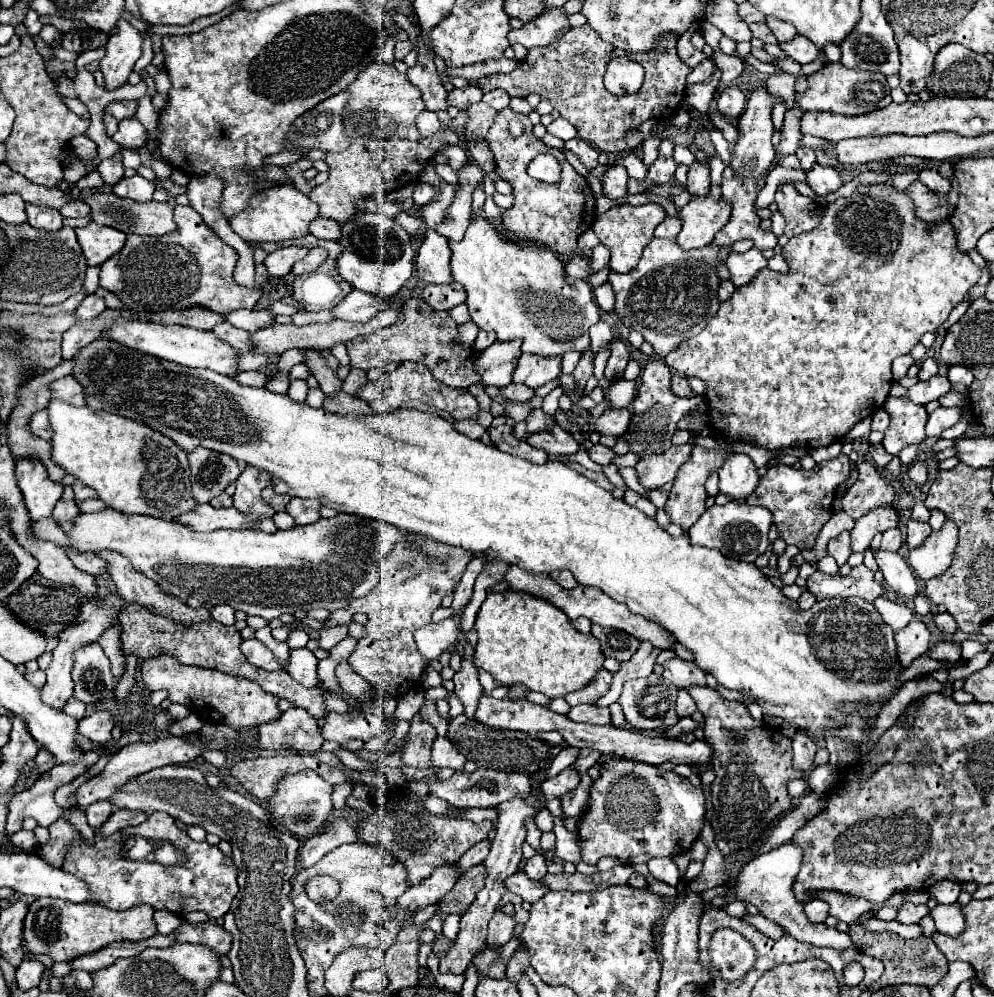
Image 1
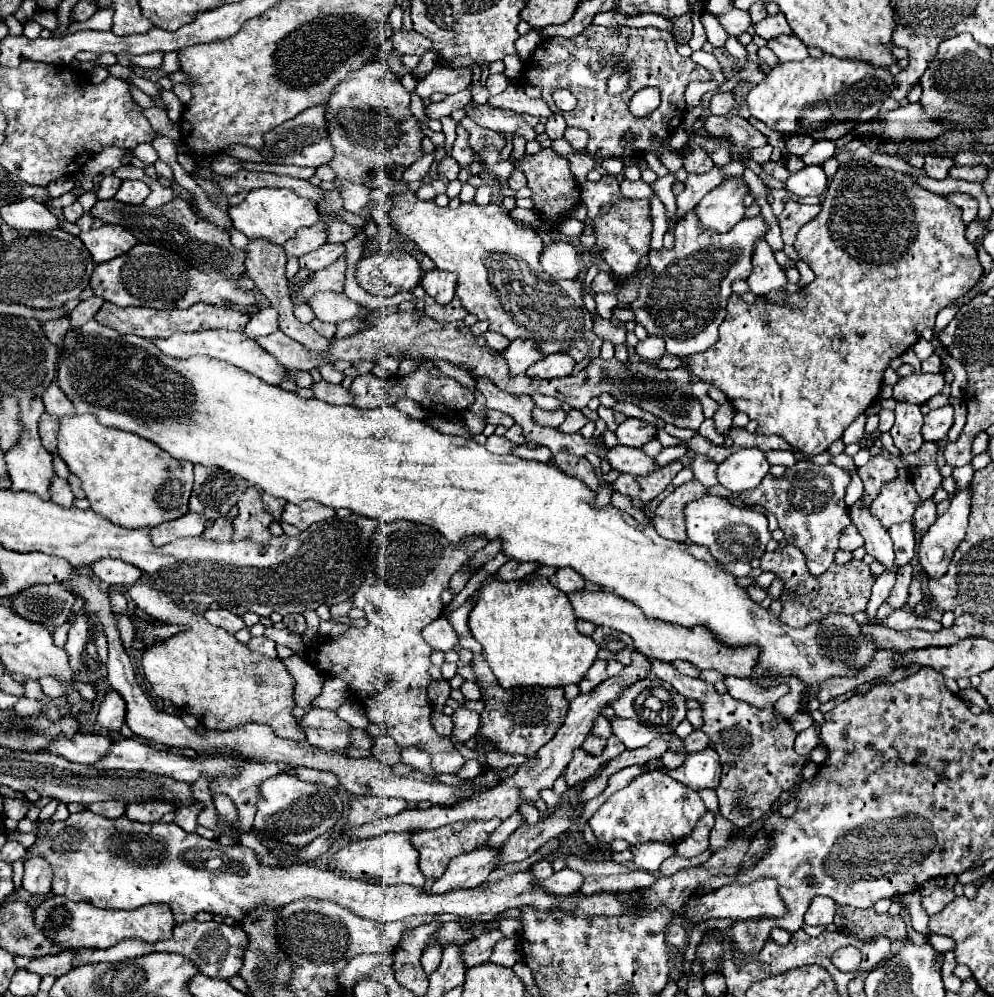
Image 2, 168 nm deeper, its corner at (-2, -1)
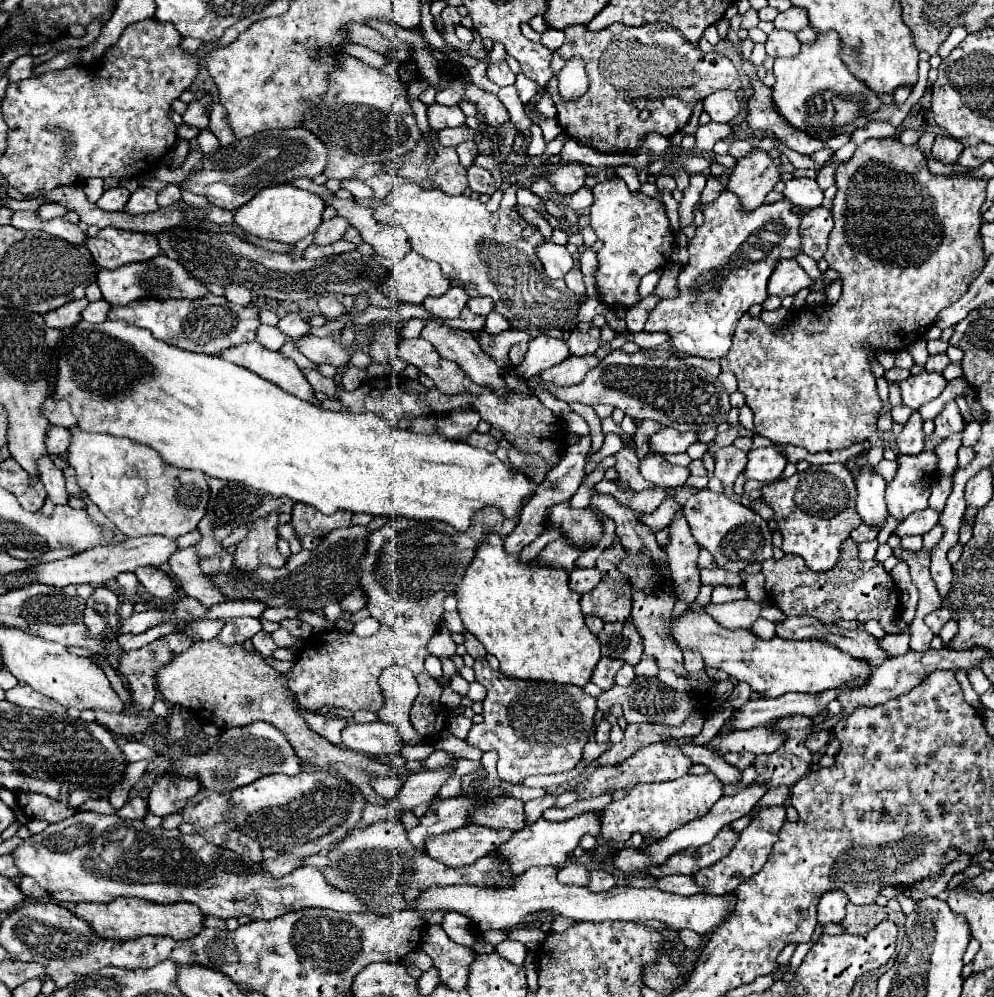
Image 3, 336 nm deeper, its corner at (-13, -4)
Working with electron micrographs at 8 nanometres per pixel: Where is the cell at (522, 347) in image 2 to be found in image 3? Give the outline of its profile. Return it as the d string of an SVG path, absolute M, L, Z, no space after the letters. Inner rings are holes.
M541 334L529 342L529 350L527 350L523 362L517 366L517 372L523 378L531 378L531 376L537 376L543 370L563 362L567 356L569 356L569 348L565 342Z

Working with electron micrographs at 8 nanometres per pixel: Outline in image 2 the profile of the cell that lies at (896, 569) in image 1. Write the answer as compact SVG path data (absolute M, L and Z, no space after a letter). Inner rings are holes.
M858 499L852 507L850 507L850 519L856 525L858 533L864 537L864 547L866 553L870 553L876 561L880 561L886 569L894 569L894 549L892 549L892 541L886 533L886 529L882 527L882 523L878 521L878 517L874 517L870 513L870 507L864 505L862 499Z

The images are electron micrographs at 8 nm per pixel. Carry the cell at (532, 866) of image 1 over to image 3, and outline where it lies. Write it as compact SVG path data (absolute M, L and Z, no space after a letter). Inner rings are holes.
M567 864L559 870L559 882L561 884L573 884L573 886L585 886L589 882L587 878L589 870L583 864Z

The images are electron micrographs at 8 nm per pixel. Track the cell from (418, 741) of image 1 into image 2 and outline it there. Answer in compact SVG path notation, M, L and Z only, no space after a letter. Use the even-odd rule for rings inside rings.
M382 523L370 543L374 569L366 575L366 581L354 595L354 607L366 611L368 627L348 629L344 635L324 639L315 651L309 649L307 652L308 662L326 677L345 680L348 671L350 676L347 677L351 679L352 685L349 690L354 693L351 696L359 701L362 696L371 697L384 690L386 685L382 685L380 675L388 673L392 683L386 687L384 695L380 693L376 697L374 709L366 707L366 713L372 721L384 723L386 733L394 737L398 745L418 745L420 749L428 751L432 755L432 769L438 773L456 773L464 765L464 757L454 751L451 741L438 737L430 723L432 709L426 701L426 687L432 681L428 673L432 647L422 639L422 629L440 617L444 609L440 593L448 589L452 575L486 543L486 537L472 535L464 537L462 543L452 545L442 533L420 523ZM370 685L378 686L369 688Z

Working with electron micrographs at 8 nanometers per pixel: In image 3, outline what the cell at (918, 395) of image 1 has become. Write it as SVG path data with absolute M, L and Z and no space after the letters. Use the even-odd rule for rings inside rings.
M923 372L919 376L909 376L907 380L899 382L903 404L913 410L935 400L945 390L945 386L947 380L943 378L943 374L935 374L935 372Z

